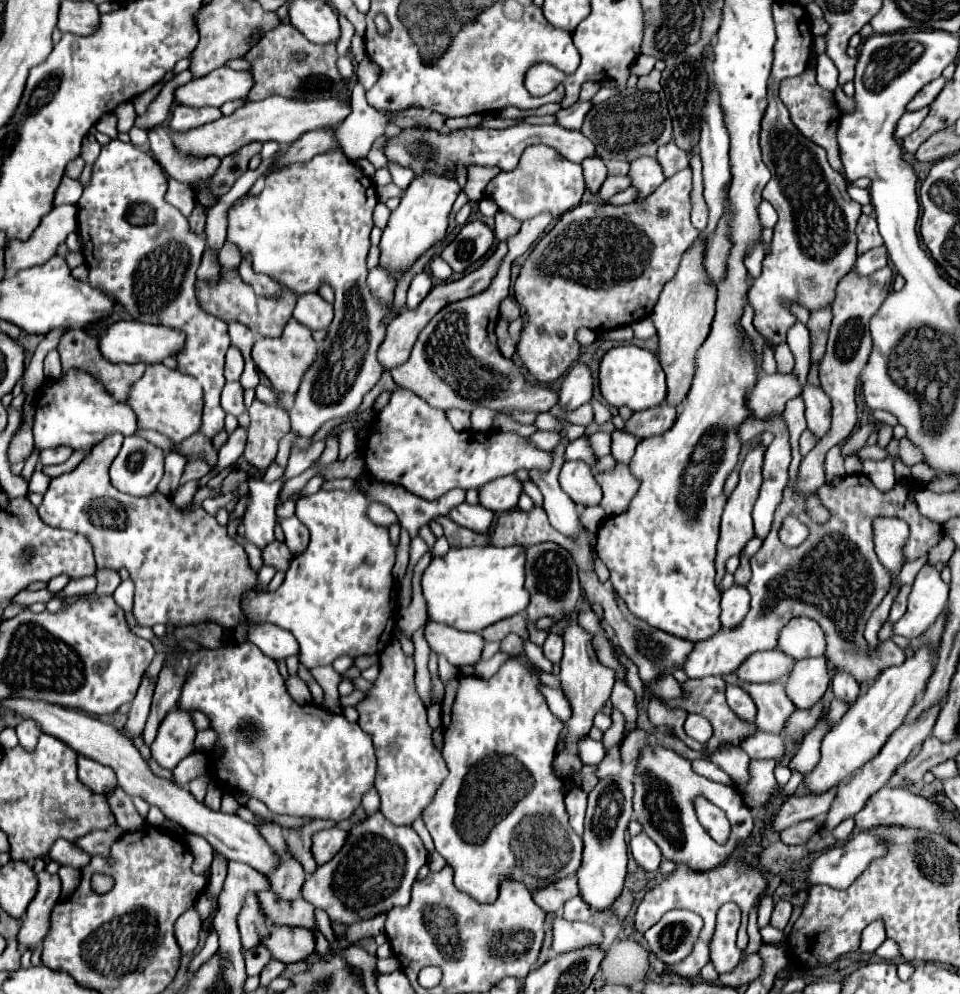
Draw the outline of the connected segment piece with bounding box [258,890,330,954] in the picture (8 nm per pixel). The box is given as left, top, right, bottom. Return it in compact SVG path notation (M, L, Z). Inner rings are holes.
M258 892L260 904L264 906L262 910L266 912L266 918L274 924L290 924L290 926L306 926L314 932L316 938L316 952L326 954L330 948L326 946L324 934L318 930L316 920L314 920L314 906L308 904L304 898L296 898L294 902L284 902L276 898L272 892Z

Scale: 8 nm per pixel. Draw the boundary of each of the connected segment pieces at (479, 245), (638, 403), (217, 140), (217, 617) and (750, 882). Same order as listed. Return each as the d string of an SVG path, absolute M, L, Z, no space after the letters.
M468 222L462 226L456 238L448 242L440 256L450 264L454 272L460 274L466 272L474 262L478 262L490 250L492 242L494 234L484 222Z
M634 344L616 346L604 354L600 360L600 392L604 400L614 406L622 408L628 406L632 412L646 410L652 406L658 406L666 398L666 380L664 370L656 356L644 348L638 348Z
M270 96L260 102L246 102L242 108L238 108L230 116L222 116L216 122L192 128L188 132L174 132L174 148L184 156L194 158L224 158L228 154L234 154L244 144L250 144L252 140L268 142L274 140L282 146L290 146L294 140L298 140L304 132L324 128L324 126L338 126L346 116L350 114L350 104L336 98L324 98L316 102L302 102L302 100L290 100L280 96Z
M110 434L92 448L92 452L78 464L78 468L58 478L52 478L48 492L44 494L44 502L38 506L42 522L52 528L64 528L88 536L94 546L98 570L126 568L130 572L130 578L136 586L134 618L138 626L154 626L168 622L172 622L174 626L188 626L204 622L208 618L228 630L236 629L246 622L238 598L246 588L254 588L258 584L257 572L251 569L243 546L230 540L226 536L226 526L220 526L216 518L208 514L200 504L176 506L172 498L166 498L158 492L144 498L118 492L110 484L108 468L116 458L122 440L122 434Z
M728 862L728 864L708 870L708 872L694 872L686 866L678 866L674 874L670 874L658 886L654 886L640 902L638 912L636 912L636 930L648 930L652 924L656 924L660 920L660 916L664 916L672 908L684 908L684 910L692 910L692 912L700 914L704 920L704 928L700 932L700 940L694 944L694 950L682 962L666 968L666 974L678 974L682 978L690 978L690 976L696 976L700 972L700 968L710 960L708 944L710 944L710 938L714 932L718 908L726 902L736 902L740 906L742 924L738 930L738 948L746 948L746 944L748 944L748 934L746 934L748 914L750 914L750 908L754 906L754 902L764 894L764 890L766 890L766 880L762 878L762 874L758 870L748 870L746 866L740 866L736 862Z

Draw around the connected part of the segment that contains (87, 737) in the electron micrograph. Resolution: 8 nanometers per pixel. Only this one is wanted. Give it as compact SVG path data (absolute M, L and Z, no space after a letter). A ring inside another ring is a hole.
M24 698L22 700L6 700L4 706L14 710L20 716L32 718L36 724L40 724L44 734L50 734L50 736L70 744L74 752L78 752L86 758L94 758L100 764L110 766L118 776L120 788L128 796L140 796L148 804L158 806L168 820L174 820L176 824L184 826L188 832L196 832L196 834L204 836L212 844L212 848L218 850L228 860L250 864L254 870L258 870L260 874L266 874L266 876L278 868L278 864L280 864L278 854L260 836L260 832L256 830L254 824L244 822L234 814L214 812L208 806L196 802L196 798L190 794L190 790L178 786L172 780L164 780L164 778L158 778L156 774L152 774L152 770L148 768L148 764L140 756L140 752L134 748L134 744L122 732L118 732L112 724L100 722L98 718L92 718L84 712L78 712L72 708L62 708L58 704L40 702L40 700L24 700Z

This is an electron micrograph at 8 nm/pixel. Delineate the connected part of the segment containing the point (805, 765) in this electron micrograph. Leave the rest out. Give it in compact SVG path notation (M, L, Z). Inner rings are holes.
M820 720L820 722L810 730L810 734L804 738L798 754L790 760L788 768L790 768L790 770L798 770L798 772L802 772L802 774L808 774L808 772L814 768L814 764L818 762L818 758L820 758L820 742L822 742L822 736L826 736L828 730L830 730L830 728L826 726L826 722Z

